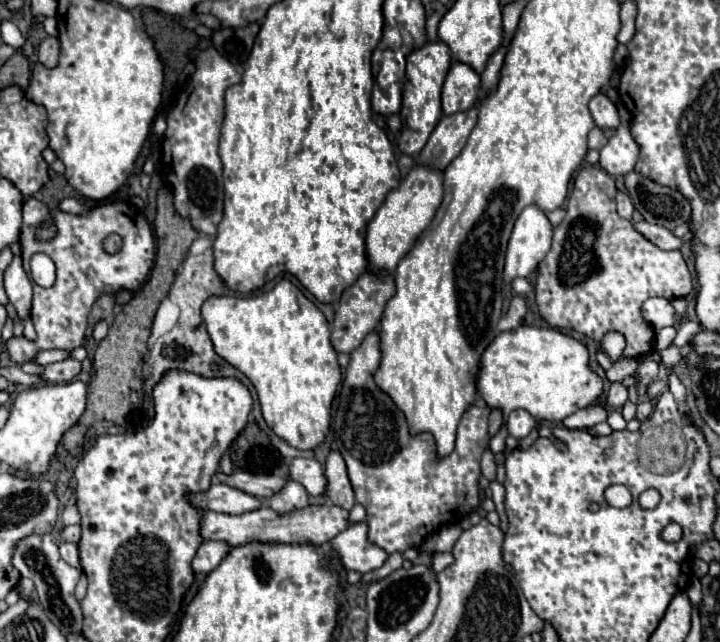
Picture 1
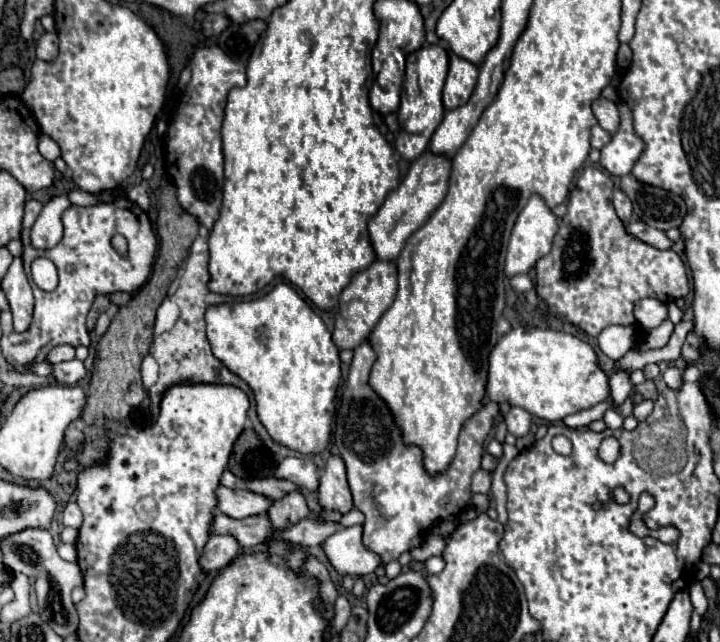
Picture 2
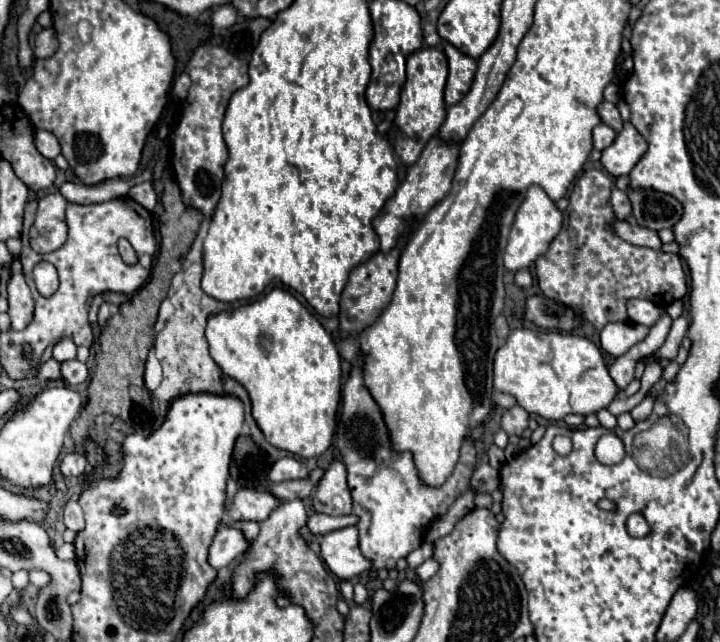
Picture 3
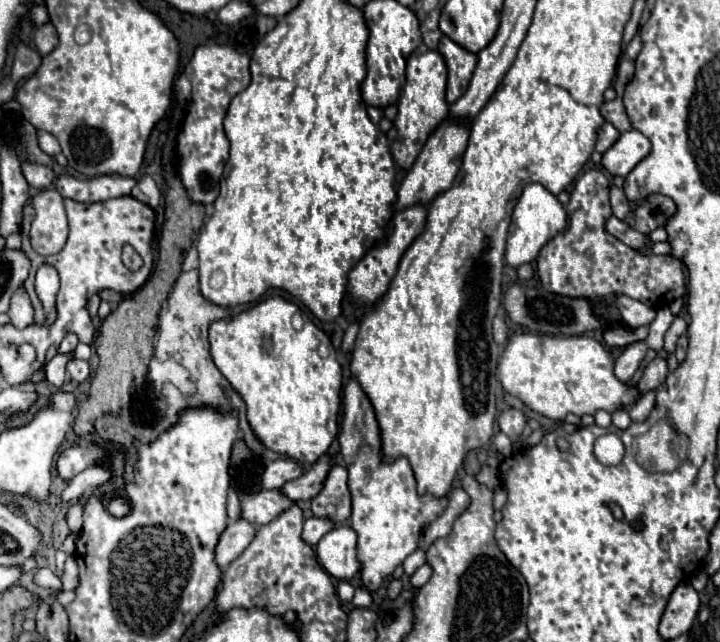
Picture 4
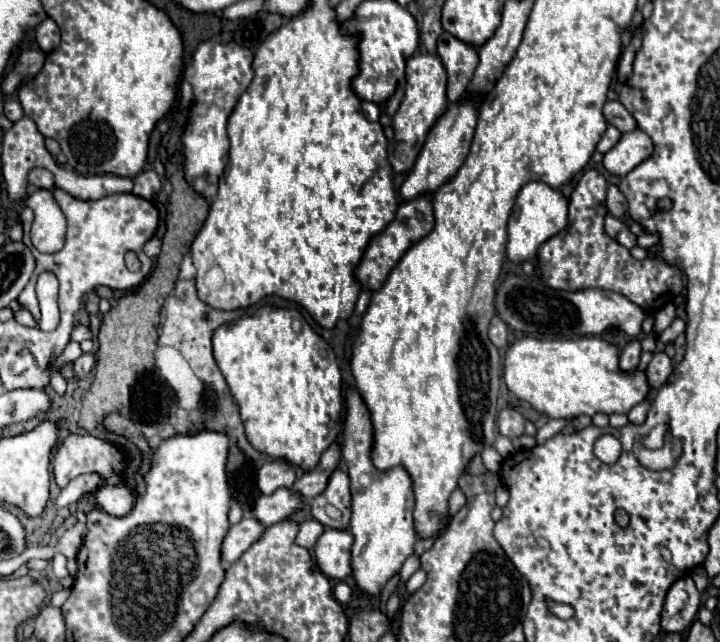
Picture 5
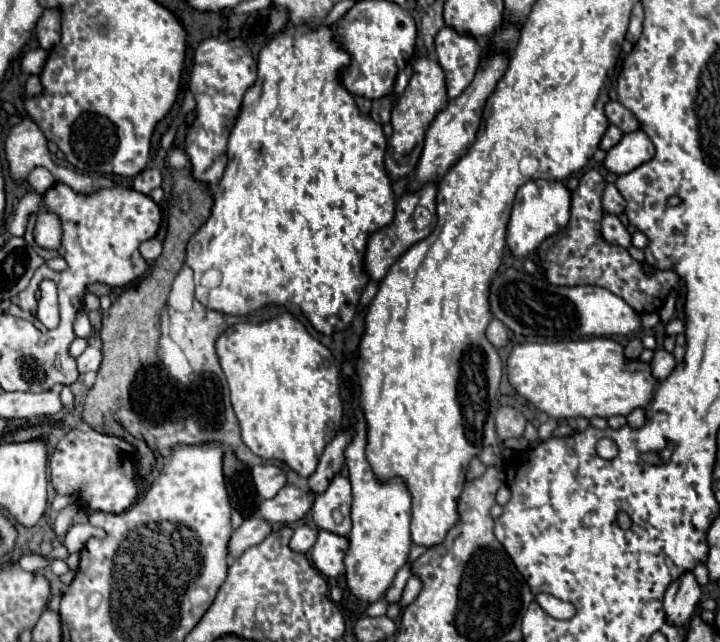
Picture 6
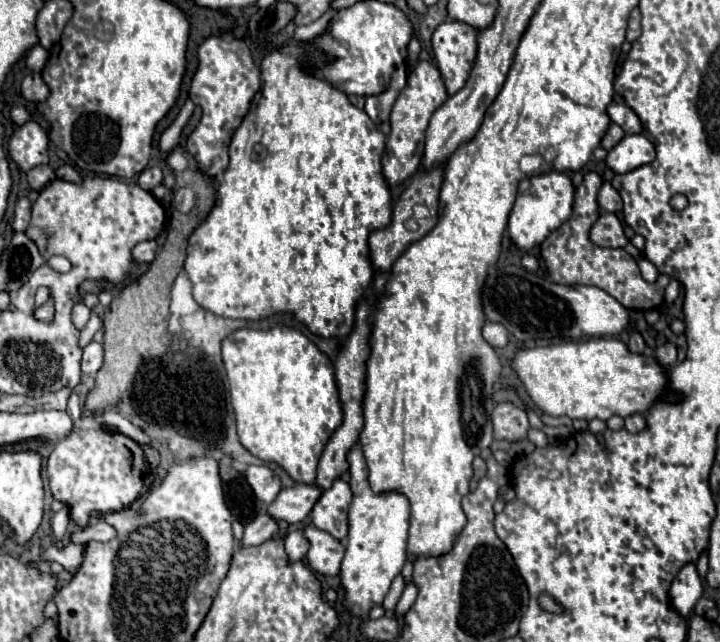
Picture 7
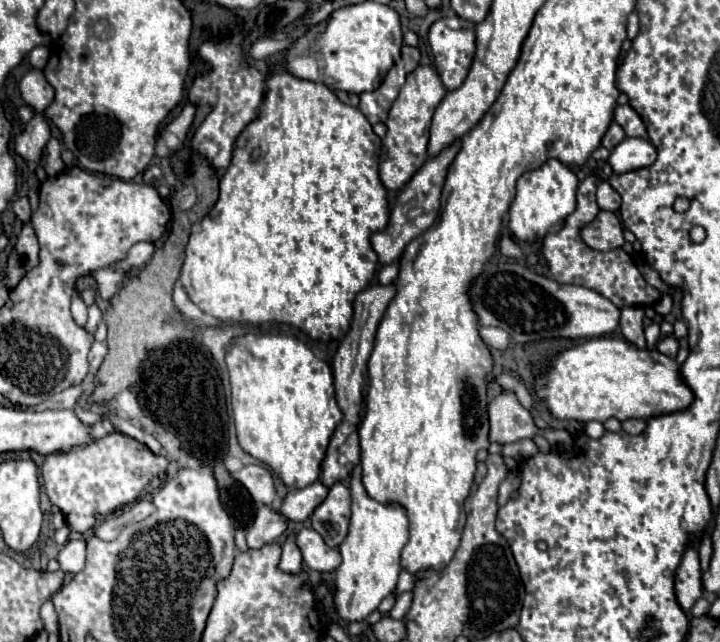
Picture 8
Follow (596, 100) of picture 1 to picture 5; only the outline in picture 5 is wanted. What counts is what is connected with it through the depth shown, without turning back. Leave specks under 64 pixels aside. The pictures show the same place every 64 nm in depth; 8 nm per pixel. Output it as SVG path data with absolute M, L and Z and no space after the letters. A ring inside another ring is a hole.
M608 100L608 102L604 104L604 116L606 116L608 124L620 128L620 132L636 130L636 120L634 120L634 116L632 116L618 100L614 100L614 102Z

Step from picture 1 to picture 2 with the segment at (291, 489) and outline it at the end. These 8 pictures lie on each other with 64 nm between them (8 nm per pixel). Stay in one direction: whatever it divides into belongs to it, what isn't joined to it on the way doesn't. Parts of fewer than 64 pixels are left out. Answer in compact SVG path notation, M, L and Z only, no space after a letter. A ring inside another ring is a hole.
M292 492L280 500L274 500L274 504L268 510L268 520L272 524L272 530L280 532L300 520L304 520L310 514L304 494Z

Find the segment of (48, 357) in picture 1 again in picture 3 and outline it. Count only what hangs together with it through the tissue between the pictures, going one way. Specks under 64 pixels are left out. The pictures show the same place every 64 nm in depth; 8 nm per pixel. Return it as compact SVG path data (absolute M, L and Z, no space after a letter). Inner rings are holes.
M64 338L54 346L54 358L64 362L64 360L72 360L76 358L76 344L72 338Z

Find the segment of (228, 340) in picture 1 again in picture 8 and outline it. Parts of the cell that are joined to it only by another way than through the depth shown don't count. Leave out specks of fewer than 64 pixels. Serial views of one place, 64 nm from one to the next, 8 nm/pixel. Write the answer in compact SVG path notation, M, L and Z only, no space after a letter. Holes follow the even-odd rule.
M246 334L244 338L236 338L228 348L226 364L232 384L236 434L242 450L258 458L268 468L272 468L288 488L304 488L316 482L322 472L328 442L342 420L342 412L334 396L334 380L330 366L320 358L316 358L304 342L282 334L270 336Z

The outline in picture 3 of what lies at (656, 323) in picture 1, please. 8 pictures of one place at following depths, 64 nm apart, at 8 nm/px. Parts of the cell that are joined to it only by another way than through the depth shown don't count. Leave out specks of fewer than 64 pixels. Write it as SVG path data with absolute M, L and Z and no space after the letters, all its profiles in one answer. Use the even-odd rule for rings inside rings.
M628 300L626 310L628 310L630 322L644 324L644 326L652 326L662 314L662 308L658 308L650 300Z

